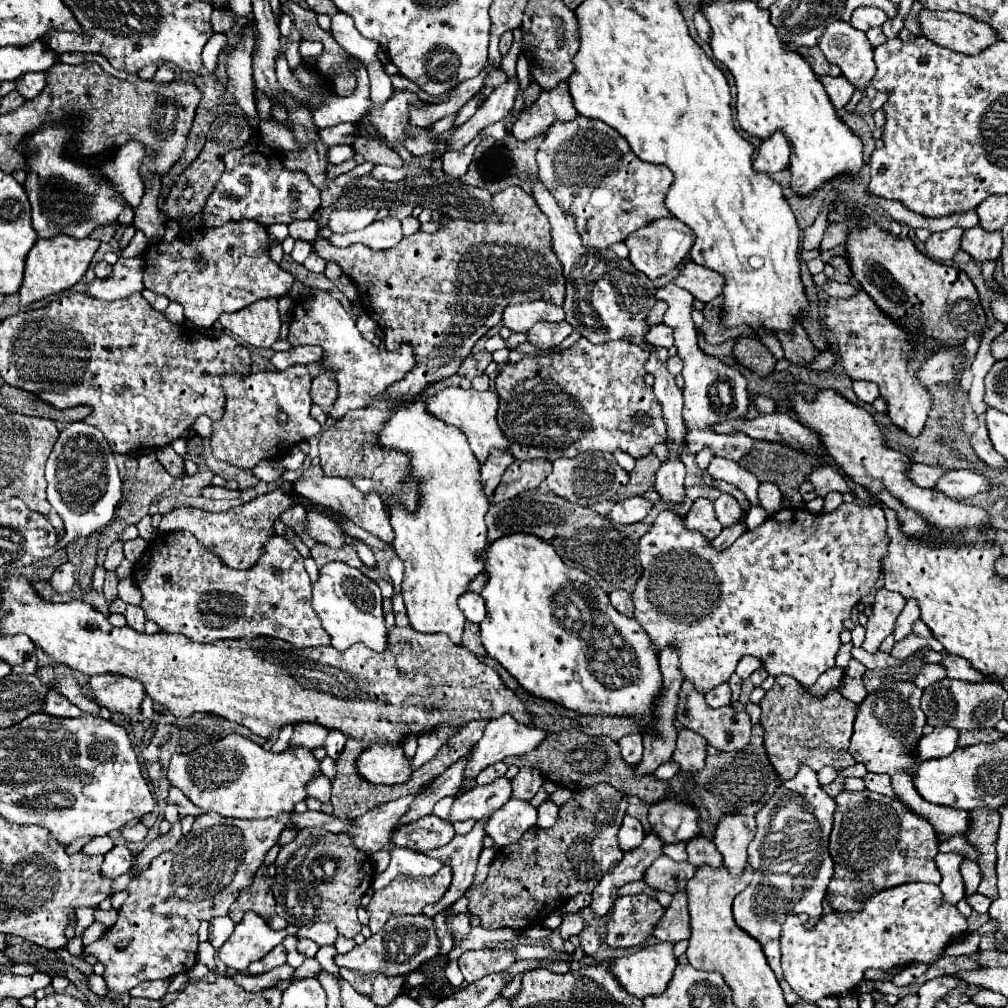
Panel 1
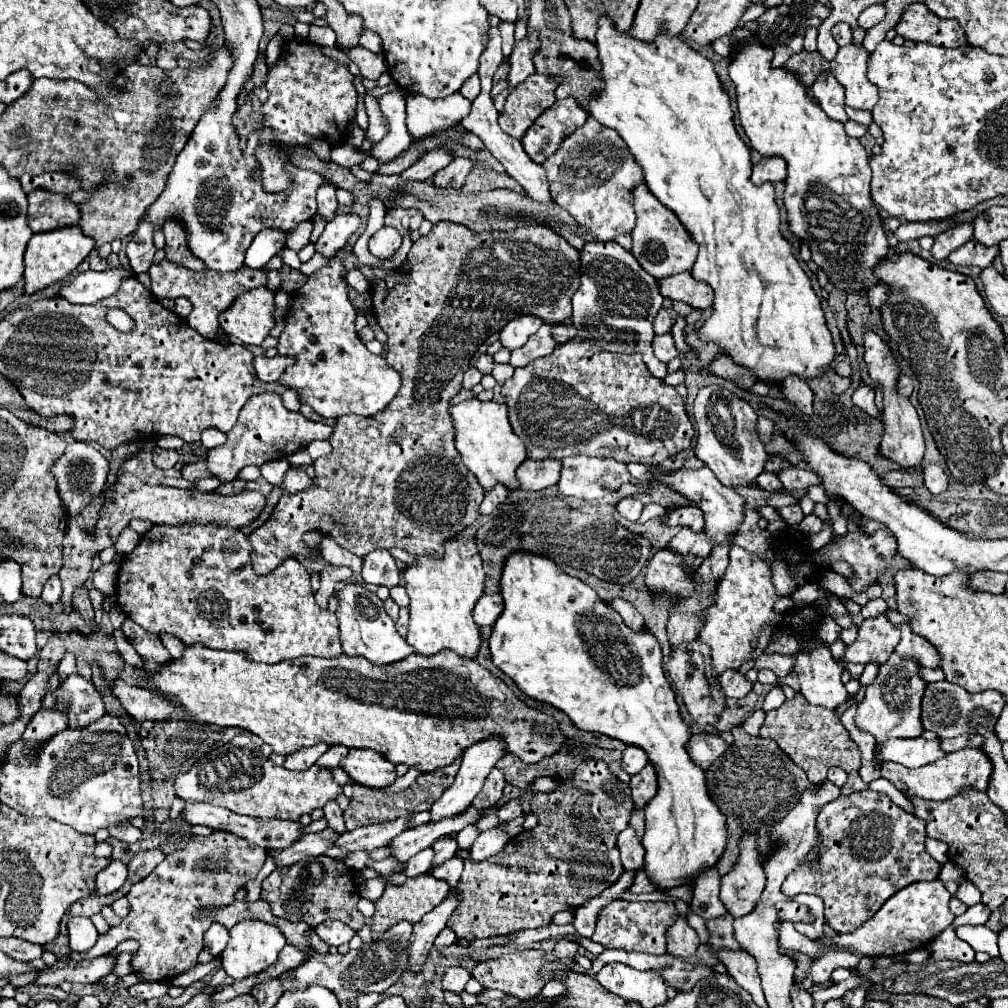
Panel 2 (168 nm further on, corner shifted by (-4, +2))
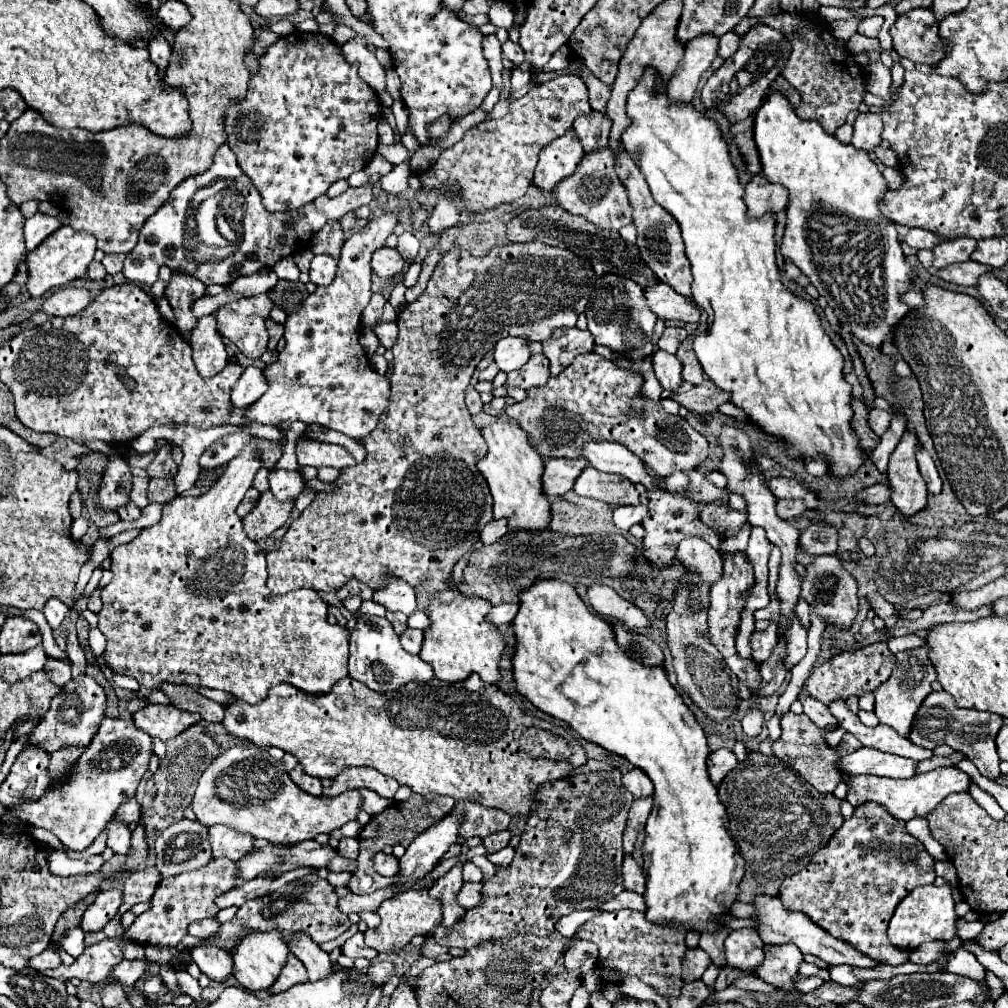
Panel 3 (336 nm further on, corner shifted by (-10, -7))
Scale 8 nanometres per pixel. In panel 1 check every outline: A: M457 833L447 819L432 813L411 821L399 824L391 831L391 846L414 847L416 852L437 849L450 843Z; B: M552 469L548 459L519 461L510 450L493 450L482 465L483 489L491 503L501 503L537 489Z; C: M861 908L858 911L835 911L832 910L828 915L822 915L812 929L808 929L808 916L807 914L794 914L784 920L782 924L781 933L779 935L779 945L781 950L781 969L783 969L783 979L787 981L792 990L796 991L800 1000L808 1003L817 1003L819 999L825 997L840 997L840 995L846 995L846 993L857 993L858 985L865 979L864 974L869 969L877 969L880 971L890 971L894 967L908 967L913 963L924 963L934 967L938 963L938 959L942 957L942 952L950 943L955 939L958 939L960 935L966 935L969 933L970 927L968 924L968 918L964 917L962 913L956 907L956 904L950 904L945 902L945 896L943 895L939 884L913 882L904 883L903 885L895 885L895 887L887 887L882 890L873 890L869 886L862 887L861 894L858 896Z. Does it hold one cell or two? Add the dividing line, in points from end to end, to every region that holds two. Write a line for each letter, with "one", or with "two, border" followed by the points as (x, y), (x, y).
A: one
B: two, border (515, 460), (503, 471), (490, 498)
C: one

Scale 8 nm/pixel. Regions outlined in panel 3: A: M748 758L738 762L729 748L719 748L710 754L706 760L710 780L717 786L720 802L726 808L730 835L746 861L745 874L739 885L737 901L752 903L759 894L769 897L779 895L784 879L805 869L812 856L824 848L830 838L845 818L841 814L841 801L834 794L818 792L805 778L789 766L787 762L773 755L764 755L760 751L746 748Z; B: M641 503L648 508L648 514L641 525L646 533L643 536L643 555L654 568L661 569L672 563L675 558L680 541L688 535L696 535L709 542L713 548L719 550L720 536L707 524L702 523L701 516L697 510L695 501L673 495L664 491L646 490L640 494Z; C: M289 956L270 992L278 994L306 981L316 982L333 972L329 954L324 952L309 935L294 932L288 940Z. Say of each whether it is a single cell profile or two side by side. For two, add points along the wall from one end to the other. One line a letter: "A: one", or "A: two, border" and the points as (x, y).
A: two, border (738, 762), (719, 782), (717, 787)
B: one
C: two, border (289, 954), (291, 953), (299, 959), (309, 980)

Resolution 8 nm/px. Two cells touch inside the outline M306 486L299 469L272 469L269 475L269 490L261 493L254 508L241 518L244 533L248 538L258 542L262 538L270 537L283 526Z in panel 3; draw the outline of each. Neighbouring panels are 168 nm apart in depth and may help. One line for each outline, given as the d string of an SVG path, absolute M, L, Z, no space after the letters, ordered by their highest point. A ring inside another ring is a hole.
M272 469L269 475L269 490L280 500L296 501L304 492L307 483L299 469L297 470L278 470Z
M270 490L261 493L254 508L241 518L244 533L253 542L270 537L287 522L295 507L294 503L293 500L280 502Z

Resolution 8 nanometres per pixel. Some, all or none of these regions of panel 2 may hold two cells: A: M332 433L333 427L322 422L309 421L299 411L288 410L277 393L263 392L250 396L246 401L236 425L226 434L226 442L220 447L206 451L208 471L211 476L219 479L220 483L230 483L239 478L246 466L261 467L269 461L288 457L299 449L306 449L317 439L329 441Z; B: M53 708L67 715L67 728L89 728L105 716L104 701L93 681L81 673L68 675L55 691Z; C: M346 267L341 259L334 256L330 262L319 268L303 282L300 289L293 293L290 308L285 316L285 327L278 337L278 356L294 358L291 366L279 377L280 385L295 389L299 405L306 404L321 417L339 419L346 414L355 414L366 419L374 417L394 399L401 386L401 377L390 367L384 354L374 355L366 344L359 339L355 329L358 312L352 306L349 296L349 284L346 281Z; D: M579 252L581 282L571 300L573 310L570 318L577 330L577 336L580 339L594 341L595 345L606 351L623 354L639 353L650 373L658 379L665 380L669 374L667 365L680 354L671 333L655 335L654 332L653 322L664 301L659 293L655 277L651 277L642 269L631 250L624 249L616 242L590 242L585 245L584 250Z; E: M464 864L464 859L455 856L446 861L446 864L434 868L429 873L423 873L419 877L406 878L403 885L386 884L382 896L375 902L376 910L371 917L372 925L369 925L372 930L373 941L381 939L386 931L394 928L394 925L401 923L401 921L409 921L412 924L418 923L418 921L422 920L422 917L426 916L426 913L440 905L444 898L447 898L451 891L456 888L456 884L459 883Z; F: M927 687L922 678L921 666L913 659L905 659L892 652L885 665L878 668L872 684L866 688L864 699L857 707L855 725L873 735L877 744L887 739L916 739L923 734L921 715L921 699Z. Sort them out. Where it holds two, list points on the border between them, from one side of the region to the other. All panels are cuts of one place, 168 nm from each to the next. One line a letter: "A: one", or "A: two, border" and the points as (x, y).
A: one
B: one
C: one
D: two, border (655, 335), (650, 341), (650, 347), (653, 354), (666, 365)
E: two, border (430, 874), (442, 879), (452, 890)
F: one

